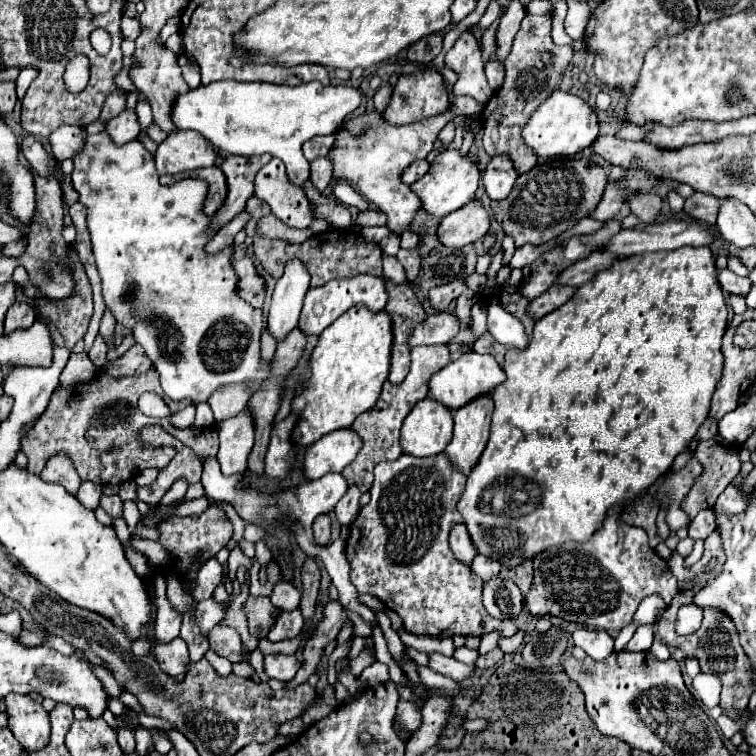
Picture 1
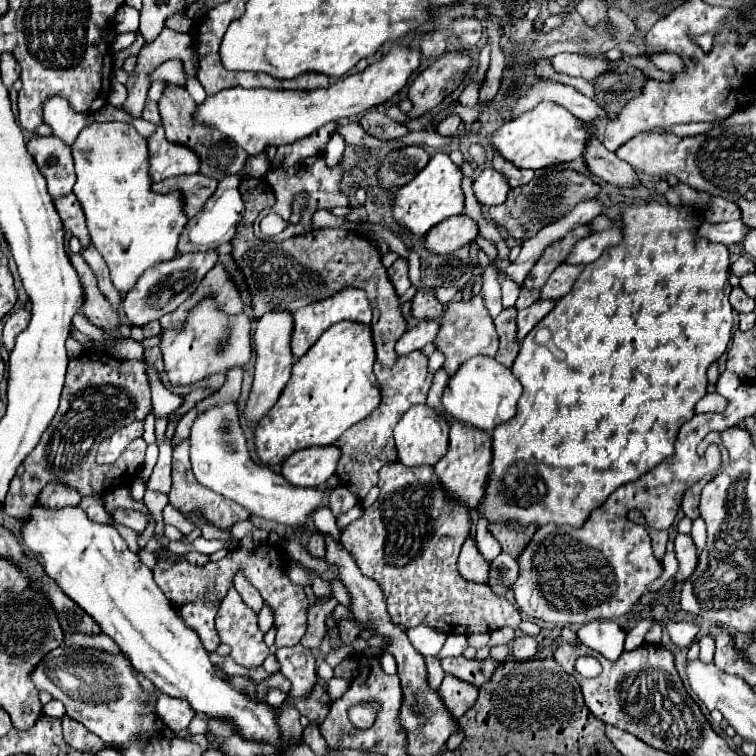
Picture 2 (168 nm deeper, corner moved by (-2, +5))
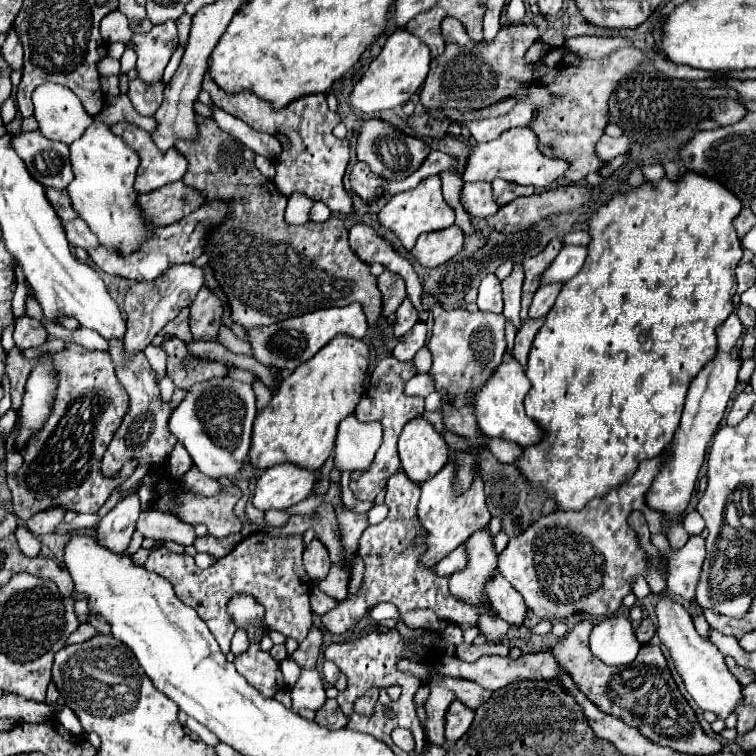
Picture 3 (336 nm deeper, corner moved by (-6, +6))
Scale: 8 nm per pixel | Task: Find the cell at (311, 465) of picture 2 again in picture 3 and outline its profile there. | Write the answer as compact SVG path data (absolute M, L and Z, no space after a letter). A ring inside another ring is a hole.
M277 464L263 470L263 474L257 478L257 490L251 504L263 512L271 508L287 510L299 500L307 498L319 478L321 472L311 472L299 464Z

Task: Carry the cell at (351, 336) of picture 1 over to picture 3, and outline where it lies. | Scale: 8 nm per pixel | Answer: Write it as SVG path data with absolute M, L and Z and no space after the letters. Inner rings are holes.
M337 334L311 360L303 362L297 370L287 374L277 394L273 394L273 400L269 402L269 406L257 414L255 424L253 424L251 450L249 450L251 464L255 468L271 468L281 462L293 462L293 464L299 464L311 470L319 470L325 464L325 460L333 454L335 440L337 440L337 428L341 420L351 416L359 400L363 398L367 378L369 378L369 346L359 338Z

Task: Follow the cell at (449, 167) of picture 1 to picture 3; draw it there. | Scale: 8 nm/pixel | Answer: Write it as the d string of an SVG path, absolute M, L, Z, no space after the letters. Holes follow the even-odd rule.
M429 176L425 180L419 182L419 186L399 192L395 196L391 196L391 200L379 210L379 222L393 230L397 234L397 238L401 240L401 244L411 250L419 238L419 234L423 232L431 232L431 230L441 230L447 228L455 222L455 210L445 202L443 192L441 192L441 176Z

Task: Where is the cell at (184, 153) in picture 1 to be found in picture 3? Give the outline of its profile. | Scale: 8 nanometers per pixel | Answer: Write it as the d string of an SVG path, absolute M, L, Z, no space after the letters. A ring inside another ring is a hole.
M117 122L111 126L115 134L123 136L135 152L139 152L141 164L135 178L135 190L137 192L151 192L153 188L161 188L165 184L177 182L187 172L187 158L179 154L175 148L169 148L167 152L161 152L151 134L143 128L129 124L129 122Z

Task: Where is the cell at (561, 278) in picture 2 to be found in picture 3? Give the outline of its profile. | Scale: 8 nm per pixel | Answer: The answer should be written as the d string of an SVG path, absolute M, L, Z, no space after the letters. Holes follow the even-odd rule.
M549 282L549 284L539 286L539 290L537 290L535 296L533 296L531 308L529 308L529 316L531 316L531 318L545 316L545 314L551 310L551 306L553 306L559 290L561 290L561 286L563 286L561 282L557 282L557 284L555 284L555 282Z

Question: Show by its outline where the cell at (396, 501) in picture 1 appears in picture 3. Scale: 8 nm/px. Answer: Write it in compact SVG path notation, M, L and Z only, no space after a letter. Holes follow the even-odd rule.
M403 470L391 474L391 478L387 482L387 496L385 496L385 506L389 508L389 514L381 524L367 526L363 536L359 538L359 550L357 552L365 562L365 578L363 578L361 592L357 596L347 596L343 602L339 602L337 608L333 608L331 612L327 612L323 616L325 628L331 630L333 634L343 634L345 630L349 630L357 620L361 620L365 616L367 608L375 606L377 602L391 602L391 604L395 604L399 608L401 614L407 614L407 612L413 612L413 610L433 610L441 620L457 624L457 626L459 624L473 624L475 626L477 620L479 620L479 614L483 610L487 610L487 612L493 610L491 604L489 604L489 608L483 608L483 604L473 606L473 604L467 604L465 600L455 598L449 592L449 576L437 576L435 566L425 568L425 564L421 562L423 554L427 552L427 532L423 530L423 526L419 522L419 516L417 516L419 496L421 496L421 484L409 480L409 476Z

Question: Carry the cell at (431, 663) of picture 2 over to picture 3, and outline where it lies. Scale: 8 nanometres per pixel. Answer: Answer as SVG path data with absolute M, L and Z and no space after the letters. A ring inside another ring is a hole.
M431 688L429 700L427 700L427 730L431 744L441 746L445 742L443 736L443 716L449 708L449 704L455 700L455 694L447 688Z

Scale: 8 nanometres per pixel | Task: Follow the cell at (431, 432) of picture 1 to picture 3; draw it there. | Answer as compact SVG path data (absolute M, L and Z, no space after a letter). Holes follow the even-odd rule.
M419 416L407 422L399 436L399 458L407 476L423 484L443 468L449 458L449 448L433 424Z

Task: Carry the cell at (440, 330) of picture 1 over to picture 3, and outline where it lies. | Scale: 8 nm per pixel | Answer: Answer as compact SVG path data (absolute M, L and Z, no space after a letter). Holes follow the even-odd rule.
M417 322L407 334L403 334L399 338L397 346L393 348L393 356L397 360L409 362L409 360L413 360L415 352L425 346L425 340L427 340L427 324L425 322Z

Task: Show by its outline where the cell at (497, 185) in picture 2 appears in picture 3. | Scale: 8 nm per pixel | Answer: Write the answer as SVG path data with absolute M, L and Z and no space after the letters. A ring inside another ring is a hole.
M467 182L463 184L463 206L473 218L487 218L499 210L493 198L491 182Z

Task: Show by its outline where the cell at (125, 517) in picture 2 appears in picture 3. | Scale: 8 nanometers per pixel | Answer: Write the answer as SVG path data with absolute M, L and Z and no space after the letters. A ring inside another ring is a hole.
M149 508L141 512L137 520L137 532L141 532L147 538L161 538L161 540L173 540L177 544L189 546L195 540L195 532L189 524L183 524L181 520L175 520L169 512L159 512L155 508Z

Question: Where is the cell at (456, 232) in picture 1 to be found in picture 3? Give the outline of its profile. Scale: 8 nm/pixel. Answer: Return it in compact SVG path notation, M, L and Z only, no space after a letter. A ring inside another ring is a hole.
M453 224L443 230L421 234L411 252L423 266L435 268L451 260L455 254L459 254L461 248L463 248L463 230Z

